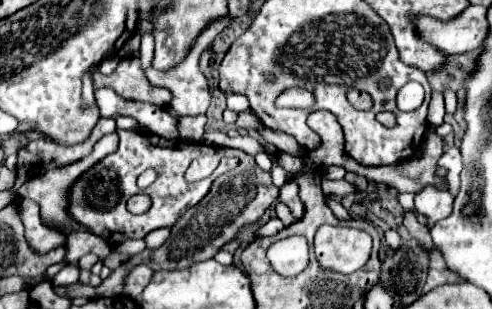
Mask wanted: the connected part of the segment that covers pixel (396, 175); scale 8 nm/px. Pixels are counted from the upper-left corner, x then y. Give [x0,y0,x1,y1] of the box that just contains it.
[346,131,448,193]

